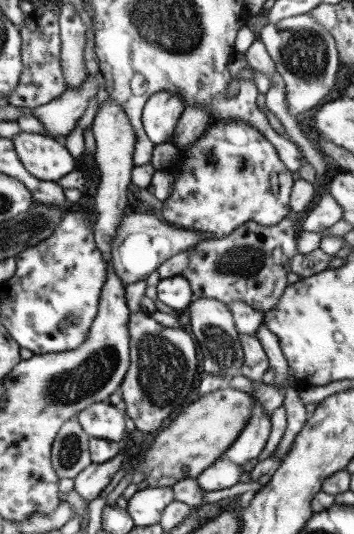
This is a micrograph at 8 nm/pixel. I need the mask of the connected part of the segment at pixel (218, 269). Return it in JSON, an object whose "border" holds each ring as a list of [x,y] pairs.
{"border":[[[289,212],[279,223],[269,227],[260,226],[255,222],[245,222],[228,236],[199,241],[189,252],[187,267],[179,274],[188,280],[193,298],[217,299],[227,306],[231,301],[246,302],[251,308],[262,313],[273,308],[279,295],[288,287],[285,273],[290,271],[288,267],[291,259],[297,254],[298,232],[295,232],[295,222],[291,216],[292,212]]]}

